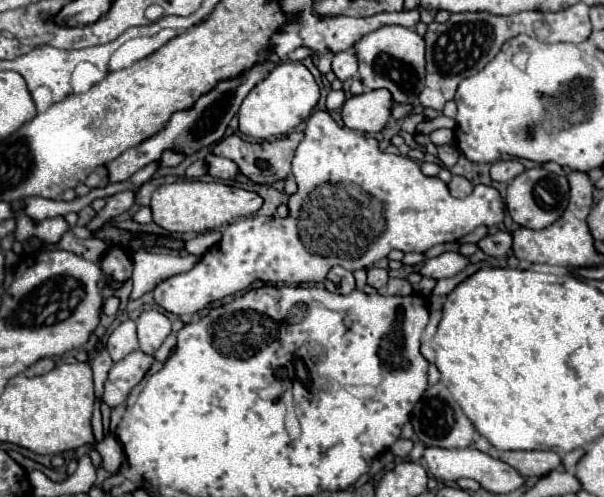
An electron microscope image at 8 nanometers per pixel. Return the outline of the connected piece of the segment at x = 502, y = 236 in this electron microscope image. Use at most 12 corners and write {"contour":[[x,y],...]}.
{"contour":[[497,231],[479,241],[491,257],[505,257],[511,249],[511,233]]}

